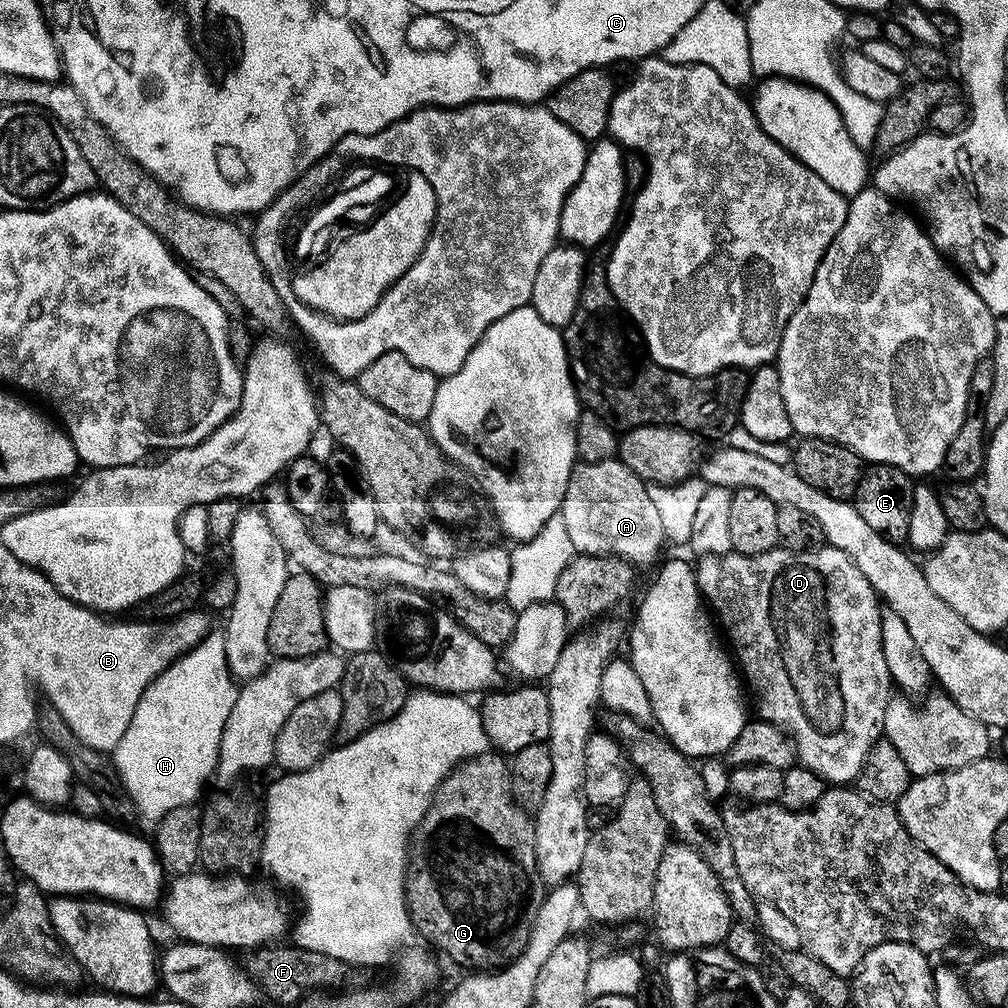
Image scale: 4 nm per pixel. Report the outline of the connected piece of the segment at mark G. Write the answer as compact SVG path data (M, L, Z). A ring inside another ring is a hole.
M485 754L466 760L452 769L451 774L440 784L440 789L432 797L432 804L422 818L420 827L416 829L410 845L410 863L404 882L404 893L408 903L408 914L412 917L415 931L417 933L420 931L437 953L445 952L454 963L465 964L468 970L495 970L523 954L532 928L536 924L538 910L544 901L546 885L540 876L540 869L536 866L536 825L529 809L525 808L512 792L510 768L503 755Z

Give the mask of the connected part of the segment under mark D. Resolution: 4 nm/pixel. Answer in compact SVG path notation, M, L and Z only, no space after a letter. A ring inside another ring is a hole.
M777 546L770 549L766 554L758 554L757 556L741 556L739 552L730 551L722 556L705 556L699 563L695 565L695 569L700 594L704 597L707 607L714 613L719 627L721 629L724 627L728 631L728 640L733 644L733 649L748 650L750 640L752 640L752 644L756 644L754 640L758 640L758 644L760 642L766 644L766 646L772 644L772 648L774 648L774 640L776 640L778 662L780 662L780 666L784 670L784 672L776 670L778 672L778 682L782 682L786 686L786 680L784 680L784 676L786 676L790 686L792 686L792 690L788 688L788 692L786 692L784 688L778 688L778 692L776 692L776 688L762 686L760 688L762 690L762 697L766 696L768 698L770 696L770 698L776 698L776 700L757 701L756 708L760 710L758 712L759 719L778 726L782 731L791 736L793 744L796 745L797 761L803 767L814 770L814 774L821 776L829 785L851 785L860 775L862 766L866 762L866 754L874 746L874 742L881 739L883 716L886 714L890 697L888 688L891 689L893 687L893 680L887 672L886 660L883 658L882 652L882 626L880 625L882 608L878 603L876 591L870 586L870 582L866 582L862 570L858 570L858 566L854 566L852 559L846 554L842 554L842 550L829 546L812 546L803 552L792 552L783 546Z

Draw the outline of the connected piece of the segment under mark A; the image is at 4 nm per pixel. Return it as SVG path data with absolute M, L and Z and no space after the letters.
M618 458L588 464L577 463L570 474L570 482L566 486L564 501L558 513L566 522L566 531L570 533L573 549L577 553L585 552L588 556L621 556L624 559L621 561L632 566L655 565L660 543L665 543L666 537L664 517L658 510L657 501L648 491L650 488L646 481L638 478L638 474L634 474L634 470L630 470Z

